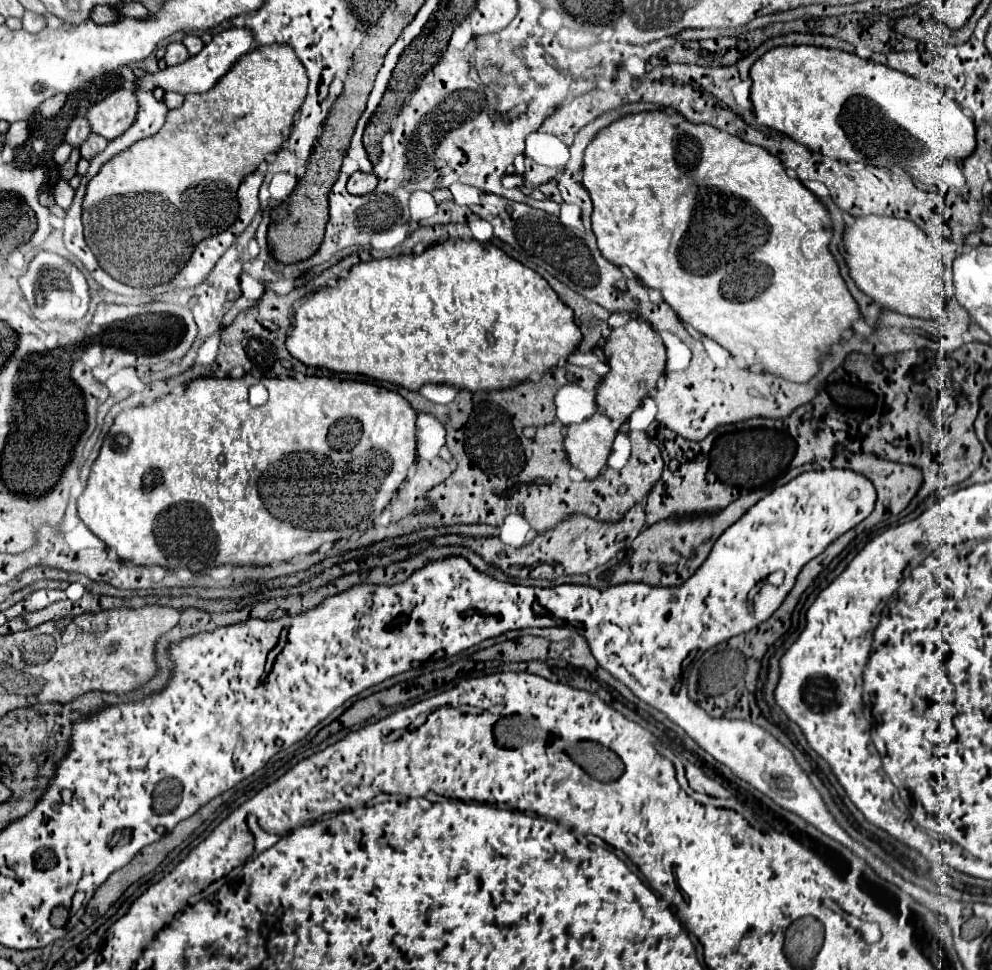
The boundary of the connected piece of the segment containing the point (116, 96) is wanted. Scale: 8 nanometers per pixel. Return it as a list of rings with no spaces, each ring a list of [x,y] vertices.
[[[118,89],[106,99],[94,103],[86,113],[94,133],[104,135],[108,141],[122,135],[134,121],[138,111],[136,97],[130,89]]]

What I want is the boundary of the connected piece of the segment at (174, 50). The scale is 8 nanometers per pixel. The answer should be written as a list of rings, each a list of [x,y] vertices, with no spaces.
[[[171,43],[166,47],[164,61],[168,66],[173,66],[188,59],[188,51],[182,43]]]

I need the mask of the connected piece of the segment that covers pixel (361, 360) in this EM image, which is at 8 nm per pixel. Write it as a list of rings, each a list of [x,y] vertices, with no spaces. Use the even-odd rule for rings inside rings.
[[[448,239],[444,243],[428,247],[420,255],[400,255],[392,259],[378,259],[378,261],[366,261],[356,263],[346,279],[338,279],[336,287],[322,287],[320,291],[308,295],[308,299],[296,309],[292,331],[286,337],[286,349],[292,357],[302,361],[310,367],[324,367],[330,371],[342,371],[342,373],[360,373],[368,375],[372,379],[388,381],[400,387],[406,387],[410,391],[418,391],[424,383],[448,383],[456,385],[460,389],[470,391],[490,391],[490,389],[504,389],[512,383],[520,383],[528,379],[532,373],[544,373],[550,367],[558,365],[562,359],[574,353],[576,345],[580,343],[582,333],[574,323],[574,311],[556,297],[556,293],[550,289],[550,285],[532,269],[524,267],[516,259],[508,257],[502,249],[488,245],[486,253],[482,245],[474,239],[462,241],[462,239]]]

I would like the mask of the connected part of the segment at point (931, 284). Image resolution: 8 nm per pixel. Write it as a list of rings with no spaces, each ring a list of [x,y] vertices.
[[[862,215],[856,217],[852,225],[846,225],[842,235],[842,257],[848,265],[850,277],[854,279],[856,287],[872,297],[880,307],[892,309],[902,315],[920,317],[920,319],[938,319],[942,317],[944,309],[944,261],[932,241],[924,235],[920,227],[916,227],[908,219],[896,217],[878,217],[878,215]]]

